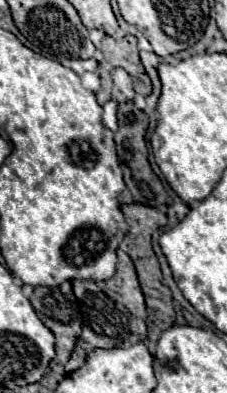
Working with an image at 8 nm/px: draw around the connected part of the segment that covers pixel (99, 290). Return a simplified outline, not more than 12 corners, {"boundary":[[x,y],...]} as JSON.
{"boundary":[[123,250],[113,278],[73,282],[83,332],[67,372],[97,348],[147,338],[143,292]]}

